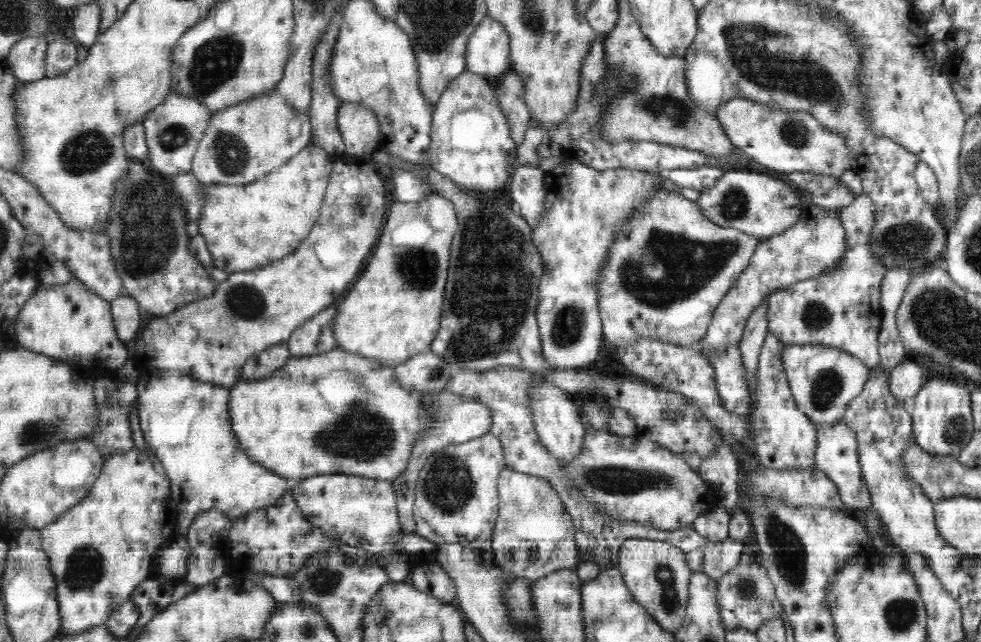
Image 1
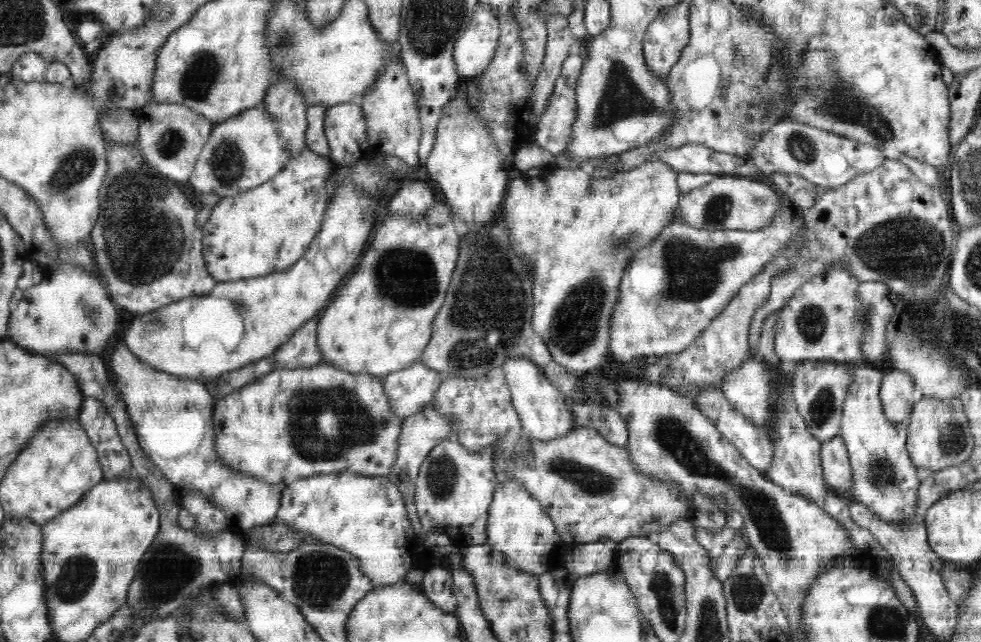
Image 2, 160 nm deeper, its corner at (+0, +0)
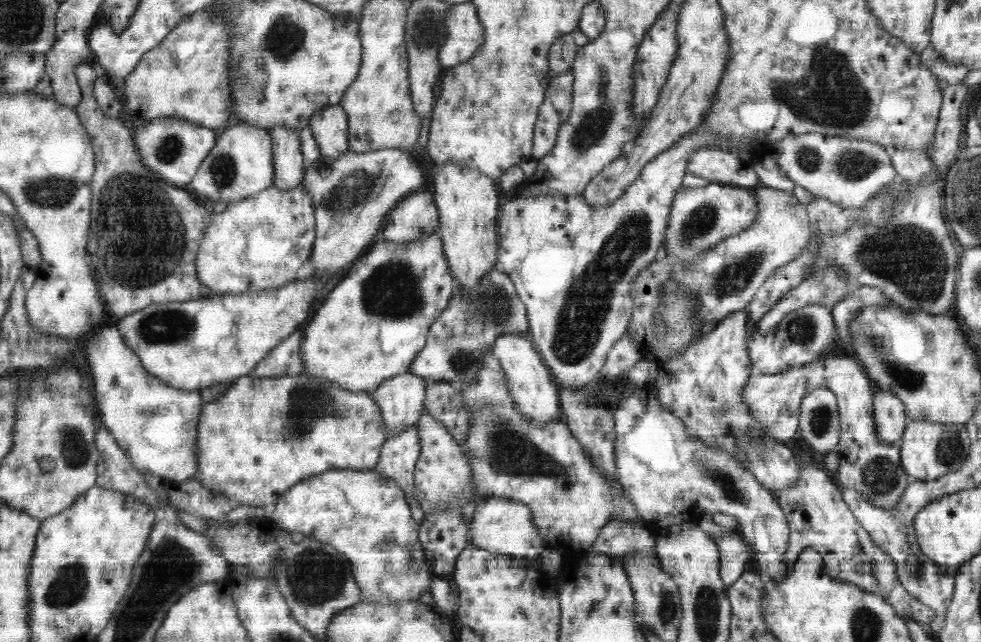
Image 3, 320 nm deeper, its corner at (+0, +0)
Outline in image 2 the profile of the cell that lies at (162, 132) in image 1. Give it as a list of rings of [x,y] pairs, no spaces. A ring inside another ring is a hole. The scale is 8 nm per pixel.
[[[146,103],[135,113],[139,120],[136,146],[145,163],[153,167],[156,173],[162,173],[172,180],[188,181],[215,124],[183,104]]]

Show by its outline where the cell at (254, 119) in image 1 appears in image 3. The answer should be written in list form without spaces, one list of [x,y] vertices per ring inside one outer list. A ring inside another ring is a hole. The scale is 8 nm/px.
[[[238,122],[228,130],[219,131],[214,148],[189,183],[200,197],[206,197],[214,203],[230,204],[248,199],[273,186],[273,164],[273,142],[269,131]]]

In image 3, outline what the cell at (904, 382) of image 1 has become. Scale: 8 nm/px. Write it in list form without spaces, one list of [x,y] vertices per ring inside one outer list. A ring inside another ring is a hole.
[[[877,390],[874,396],[874,423],[876,437],[882,443],[892,444],[903,438],[906,431],[908,409],[889,390]]]

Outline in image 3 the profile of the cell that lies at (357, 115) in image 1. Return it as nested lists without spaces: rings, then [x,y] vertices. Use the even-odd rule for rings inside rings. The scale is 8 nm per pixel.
[[[332,105],[316,111],[309,129],[322,155],[339,157],[349,151],[347,116],[342,107]]]

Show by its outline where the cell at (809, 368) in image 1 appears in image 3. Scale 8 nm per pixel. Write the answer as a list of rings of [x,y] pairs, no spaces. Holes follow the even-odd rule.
[[[816,388],[803,400],[798,435],[823,454],[838,448],[841,419],[837,397],[829,388]]]

